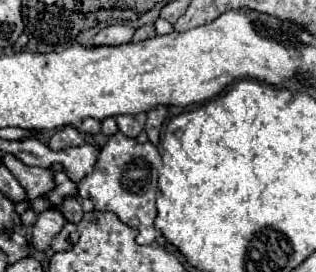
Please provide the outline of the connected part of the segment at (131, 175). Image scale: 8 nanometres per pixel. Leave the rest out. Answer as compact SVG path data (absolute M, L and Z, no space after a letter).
M121 131L111 135L105 147L101 149L95 171L79 181L79 195L93 201L97 211L113 211L123 223L135 227L139 231L137 243L151 245L155 241L153 219L155 211L155 195L157 195L157 171L161 167L161 155L153 143L137 143L131 137L125 137Z

